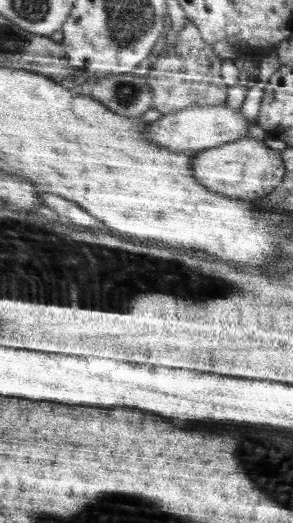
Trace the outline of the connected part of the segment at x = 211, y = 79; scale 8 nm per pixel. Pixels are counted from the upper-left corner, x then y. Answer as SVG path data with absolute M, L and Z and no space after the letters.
M188 16L187 26L179 33L177 44L170 48L147 74L152 87L155 107L163 114L176 113L197 106L227 105L230 86L223 76L224 61L202 35L202 30Z

